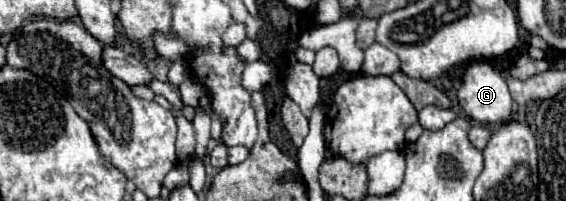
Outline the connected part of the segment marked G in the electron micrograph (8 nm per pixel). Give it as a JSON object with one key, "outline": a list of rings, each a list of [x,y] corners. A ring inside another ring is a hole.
{"outline":[[[476,59],[470,61],[462,73],[460,89],[458,89],[458,103],[460,107],[478,123],[506,123],[512,115],[512,97],[508,85],[498,69],[494,69],[488,61]]]}

